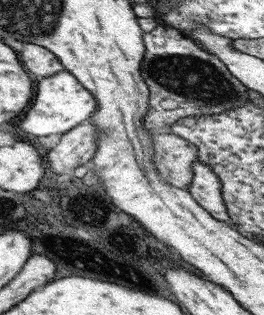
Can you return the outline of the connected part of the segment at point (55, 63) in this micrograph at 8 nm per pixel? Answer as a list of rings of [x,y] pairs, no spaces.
[[[24,42],[22,51],[16,56],[27,72],[34,74],[34,76],[40,76],[41,79],[58,74],[63,70],[59,60],[49,50],[36,44]]]

